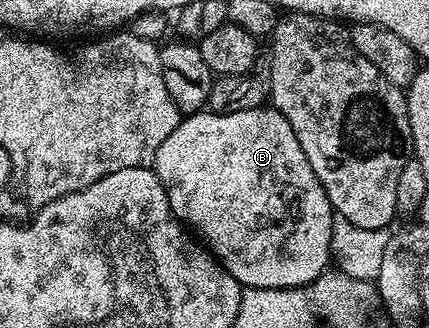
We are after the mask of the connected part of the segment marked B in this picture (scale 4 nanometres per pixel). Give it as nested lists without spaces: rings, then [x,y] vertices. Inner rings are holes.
[[[265,105],[225,115],[218,115],[215,111],[207,109],[185,114],[174,129],[174,133],[170,133],[170,137],[166,137],[166,141],[162,141],[162,145],[158,145],[154,170],[166,188],[170,209],[175,213],[177,219],[191,228],[203,240],[207,250],[211,251],[220,260],[220,264],[239,281],[241,288],[286,289],[287,287],[301,287],[314,282],[318,276],[329,270],[332,257],[334,212],[314,169],[310,169],[310,161],[306,161],[306,153],[302,153],[302,145],[298,145],[298,137],[294,137],[294,129],[290,129],[290,121],[286,121],[286,117],[282,117],[282,113],[278,113],[275,107]]]

